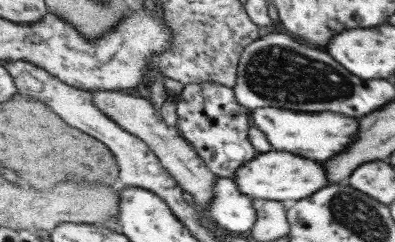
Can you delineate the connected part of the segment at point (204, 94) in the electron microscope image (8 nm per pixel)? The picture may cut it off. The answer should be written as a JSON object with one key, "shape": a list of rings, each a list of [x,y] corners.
{"shape":[[[214,82],[189,84],[177,101],[177,128],[217,176],[235,179],[239,169],[257,157],[254,145],[248,141],[250,111],[238,102],[234,89]]]}

